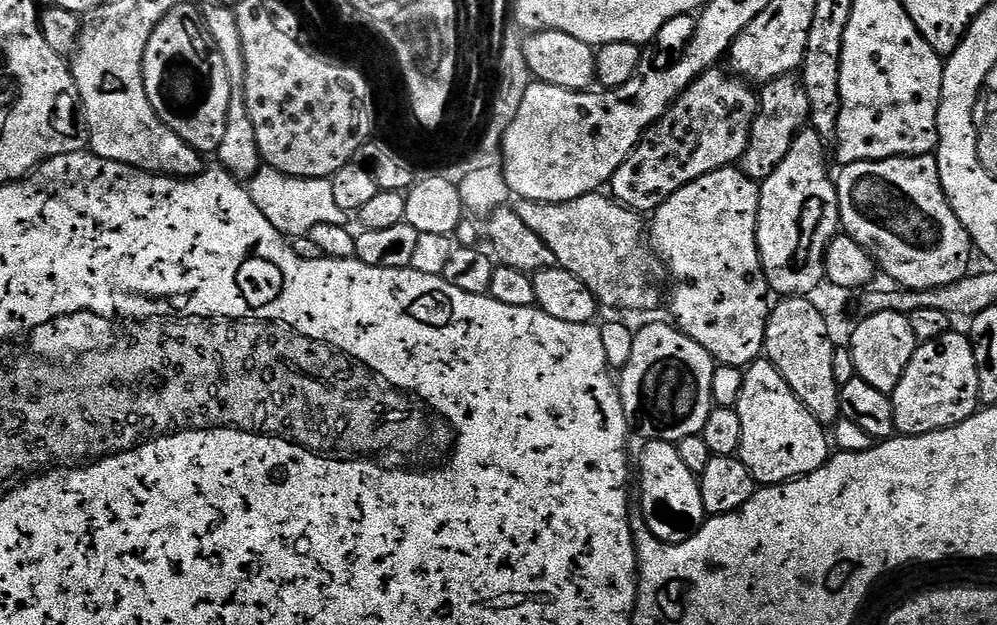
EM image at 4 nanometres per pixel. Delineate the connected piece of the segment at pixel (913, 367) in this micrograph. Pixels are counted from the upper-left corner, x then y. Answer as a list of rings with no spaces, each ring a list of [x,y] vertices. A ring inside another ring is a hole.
[[[953,330],[920,344],[910,358],[910,366],[906,366],[906,374],[902,374],[902,382],[898,382],[890,395],[894,406],[894,426],[901,436],[921,436],[943,428],[954,428],[966,418],[970,418],[981,407],[978,366],[971,339],[965,333],[963,336],[959,330]]]

